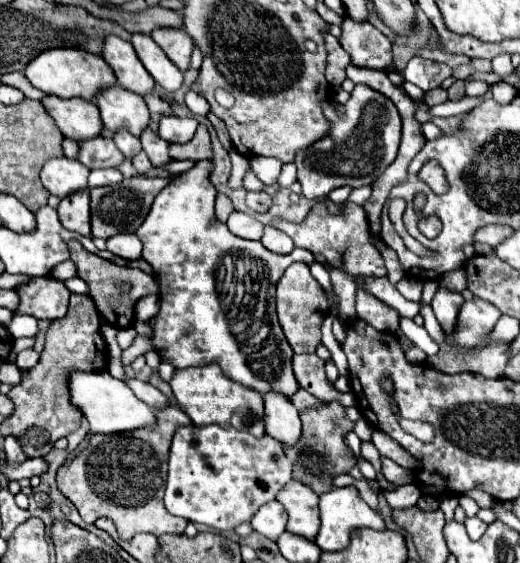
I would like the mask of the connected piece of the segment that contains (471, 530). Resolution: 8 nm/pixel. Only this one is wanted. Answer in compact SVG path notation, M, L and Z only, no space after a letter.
M469 517L469 519L465 519L465 527L467 527L467 533L471 539L481 539L489 525L483 523L479 517Z

